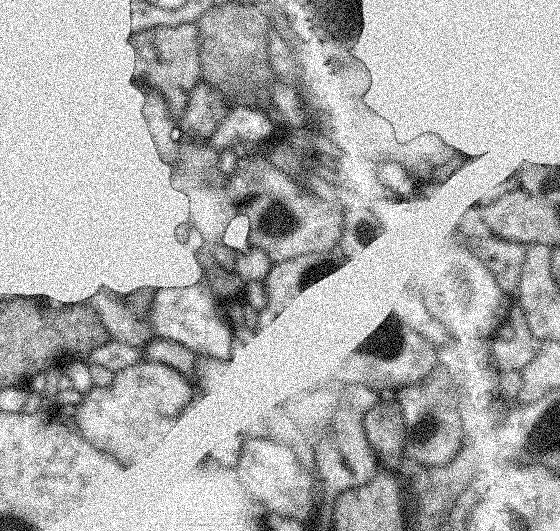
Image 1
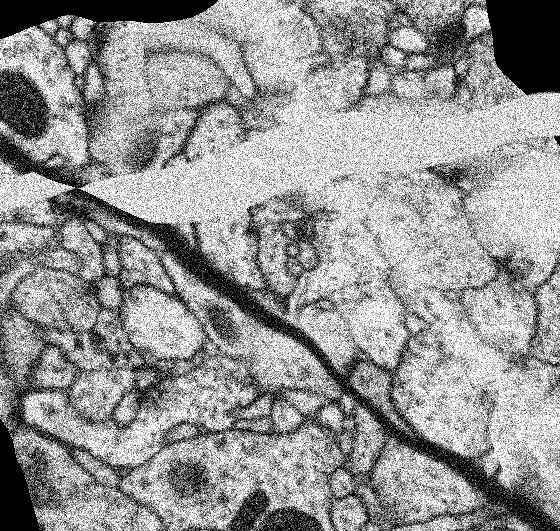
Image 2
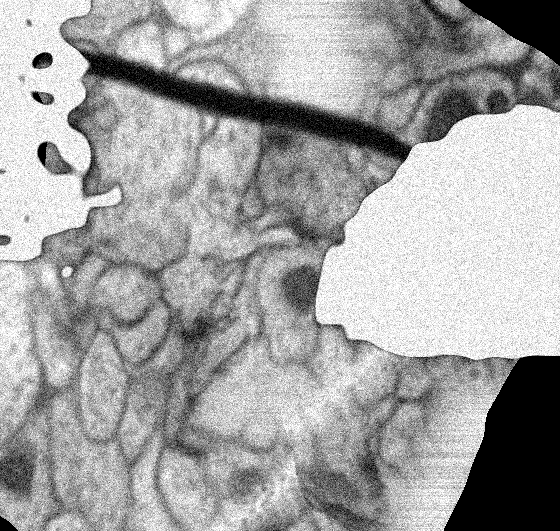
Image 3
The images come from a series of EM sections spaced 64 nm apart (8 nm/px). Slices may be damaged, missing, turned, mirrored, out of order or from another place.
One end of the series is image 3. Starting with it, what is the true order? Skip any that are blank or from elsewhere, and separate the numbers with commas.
3, 2, 1

